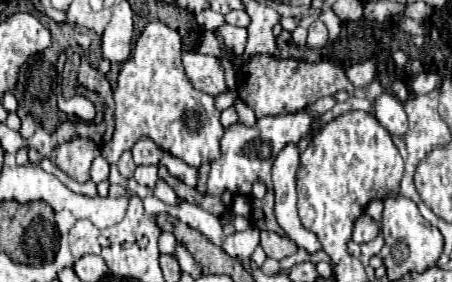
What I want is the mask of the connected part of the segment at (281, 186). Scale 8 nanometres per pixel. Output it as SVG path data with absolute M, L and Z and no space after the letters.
M286 145L274 161L272 181L276 193L276 219L288 239L292 239L300 249L306 249L310 255L320 251L322 245L318 237L308 231L296 211L296 169L300 165L300 155L296 145Z

